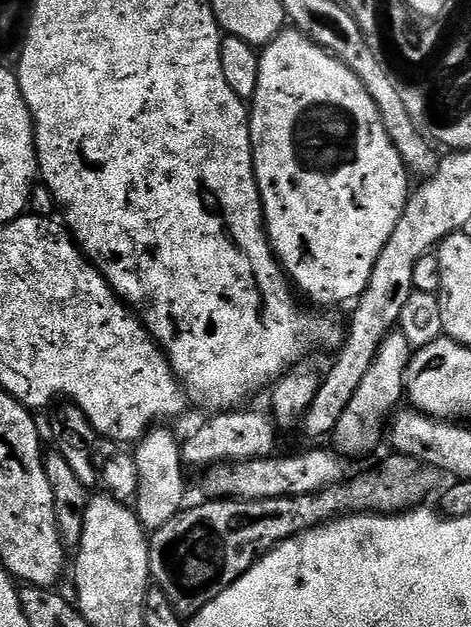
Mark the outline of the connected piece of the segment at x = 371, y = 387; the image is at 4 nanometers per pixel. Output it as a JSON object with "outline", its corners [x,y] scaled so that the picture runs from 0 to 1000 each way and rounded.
{"outline":[[[845,525],[824,533],[805,550],[786,589],[777,592],[777,600],[769,601],[758,625],[743,636],[743,644],[720,667],[705,692],[705,703],[711,707],[707,711],[728,727],[773,726],[805,710],[813,691],[817,695],[824,667],[839,657],[847,648],[845,640],[854,640],[862,627],[858,600],[864,596],[875,561],[866,541]]]}

